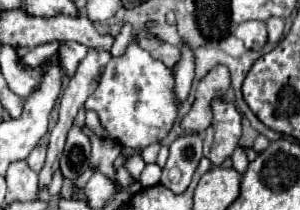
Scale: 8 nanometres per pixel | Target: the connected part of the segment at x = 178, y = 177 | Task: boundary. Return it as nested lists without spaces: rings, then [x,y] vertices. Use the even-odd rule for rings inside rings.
[[[185,134],[179,136],[169,146],[169,160],[163,168],[161,186],[167,186],[173,194],[183,194],[191,184],[193,172],[203,158],[203,140],[199,134]]]

